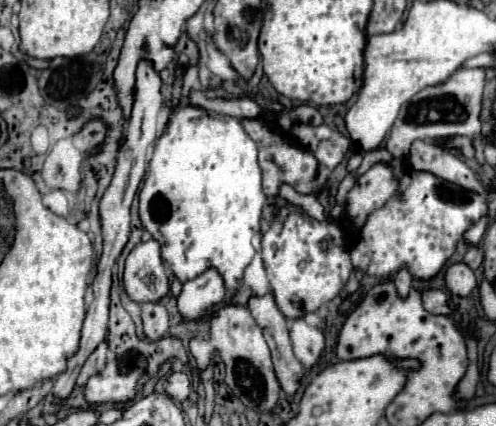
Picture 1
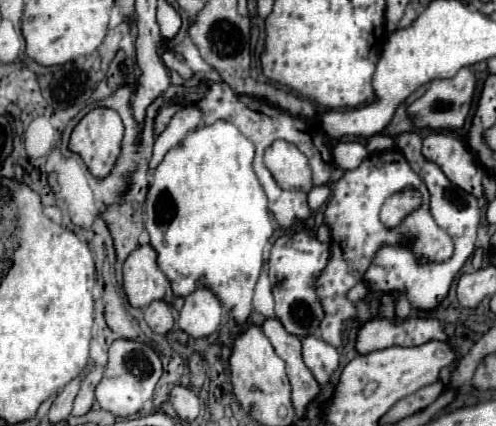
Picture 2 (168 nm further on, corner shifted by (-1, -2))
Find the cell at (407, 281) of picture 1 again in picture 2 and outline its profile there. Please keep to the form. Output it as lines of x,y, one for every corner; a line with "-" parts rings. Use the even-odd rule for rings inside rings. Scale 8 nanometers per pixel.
399,293
399,295
397,295
397,305
395,305
395,315
397,315
399,319
405,319
405,317
409,317
409,313
411,313
411,303
409,303
409,299
407,299
405,293

